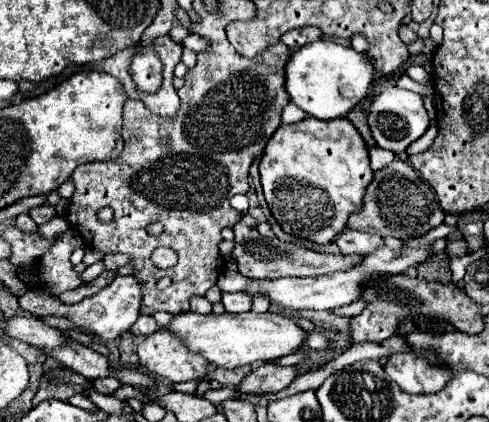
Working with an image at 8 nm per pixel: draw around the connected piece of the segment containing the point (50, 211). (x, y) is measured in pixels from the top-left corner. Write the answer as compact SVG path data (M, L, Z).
M40 206L40 208L34 208L32 212L30 212L30 216L32 216L32 220L36 222L36 224L44 224L44 222L48 222L48 220L52 220L54 216L56 216L56 210L52 208L52 206Z

